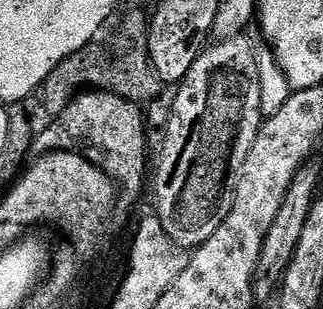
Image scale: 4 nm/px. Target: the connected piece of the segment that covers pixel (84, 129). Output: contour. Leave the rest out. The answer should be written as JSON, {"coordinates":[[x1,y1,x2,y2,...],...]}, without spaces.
{"coordinates":[[81,91,76,93,72,98,69,105,62,111,62,115,58,116,58,119,54,119,54,123,47,128,42,134,33,136,32,138,32,153,36,155,43,155,46,153,77,153,82,155,88,162,90,162,94,167,98,167,102,170,111,181,116,182,119,192,121,194,129,193,130,196,136,197,144,189,144,176,149,176,150,173,150,161,148,165,148,129,144,126,144,113,145,110,139,105,135,105,129,99,124,99,118,94,103,92,103,91]]}

